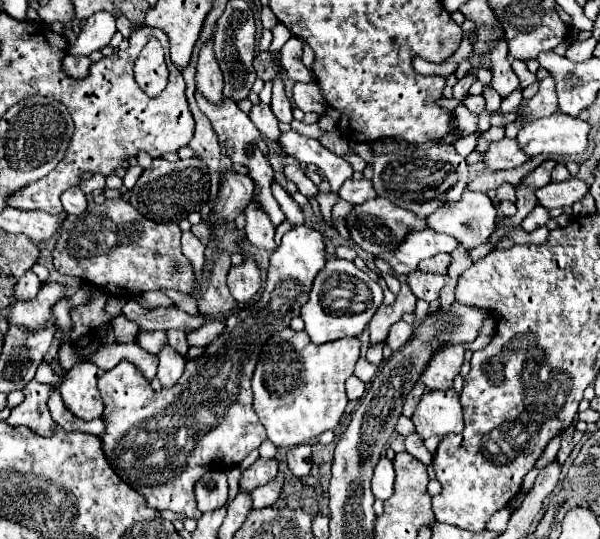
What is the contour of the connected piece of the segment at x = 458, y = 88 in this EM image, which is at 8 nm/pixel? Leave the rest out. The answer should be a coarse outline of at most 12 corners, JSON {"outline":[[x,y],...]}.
{"outline":[[466,75],[454,85],[454,99],[464,101],[474,75]]}

